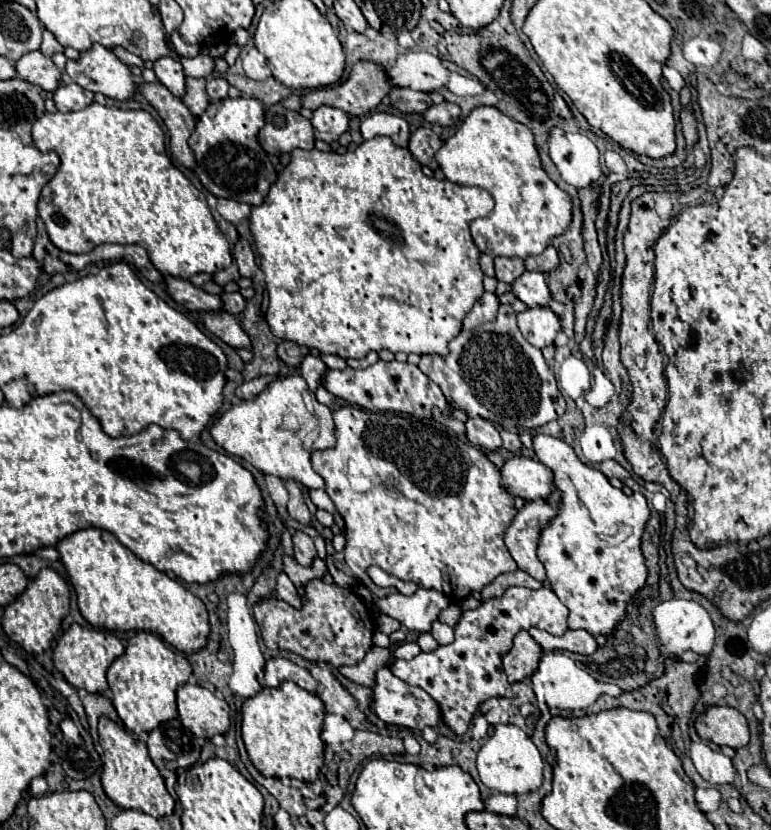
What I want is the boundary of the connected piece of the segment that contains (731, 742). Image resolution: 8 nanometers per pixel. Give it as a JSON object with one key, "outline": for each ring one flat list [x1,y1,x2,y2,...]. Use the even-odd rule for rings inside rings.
{"outline":[[708,707,696,719,694,727,702,741,728,745,732,749,744,747,750,739,746,717,734,707]]}

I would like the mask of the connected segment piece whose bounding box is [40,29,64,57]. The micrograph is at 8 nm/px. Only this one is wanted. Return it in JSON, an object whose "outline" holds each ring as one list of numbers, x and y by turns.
{"outline":[[44,29,40,51,42,51,46,57,50,57,50,55,54,55,54,53,62,53,62,51,64,51,64,47,56,41,56,37,54,37,48,29]]}

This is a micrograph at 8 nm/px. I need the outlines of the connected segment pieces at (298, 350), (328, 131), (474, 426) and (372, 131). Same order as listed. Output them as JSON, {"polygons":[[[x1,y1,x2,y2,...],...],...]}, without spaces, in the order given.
{"polygons":[[[282,341,276,349,276,355,288,365,288,367,298,367,306,355,306,349,292,343,292,341]],[[318,107,312,113,314,137,326,143,338,141,338,137,348,129,348,115,336,107]],[[470,417,466,421,466,439,474,447,484,447,490,451,496,451,502,447,502,441,500,441,500,435,498,435,494,423,486,421,482,417]],[[376,111,376,113,370,113,368,117,362,119,360,131,362,131,364,139,386,135,398,147,406,147,408,135,410,135,410,125,402,117,396,117,392,113,380,113,380,111]]]}

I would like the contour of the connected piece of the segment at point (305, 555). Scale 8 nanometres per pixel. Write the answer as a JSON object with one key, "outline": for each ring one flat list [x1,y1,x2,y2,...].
{"outline":[[294,531,292,543,294,543,294,557,296,557,296,561,300,565,310,565,310,561,316,557,316,549,314,549,312,537,306,535,304,531]]}

